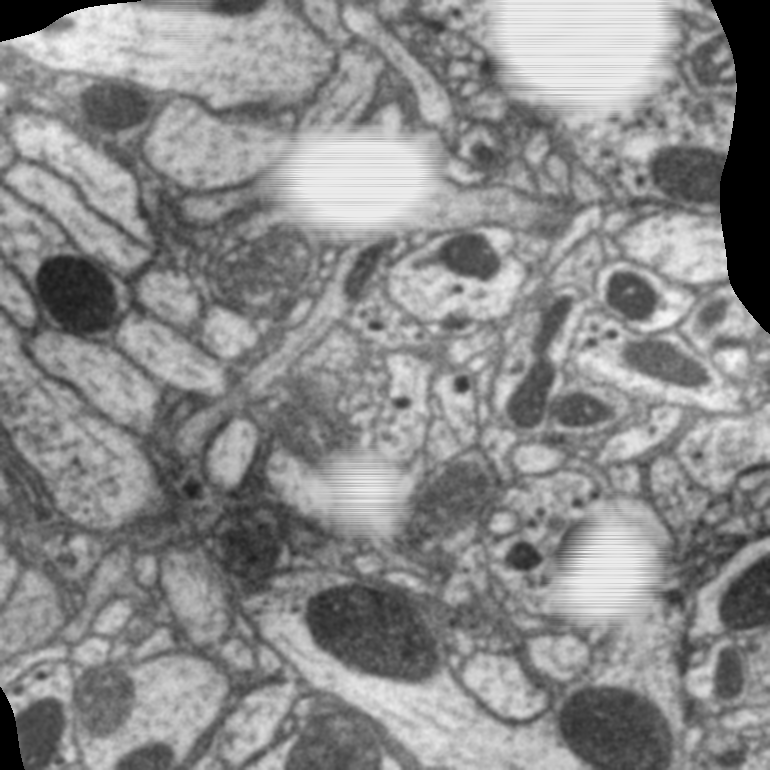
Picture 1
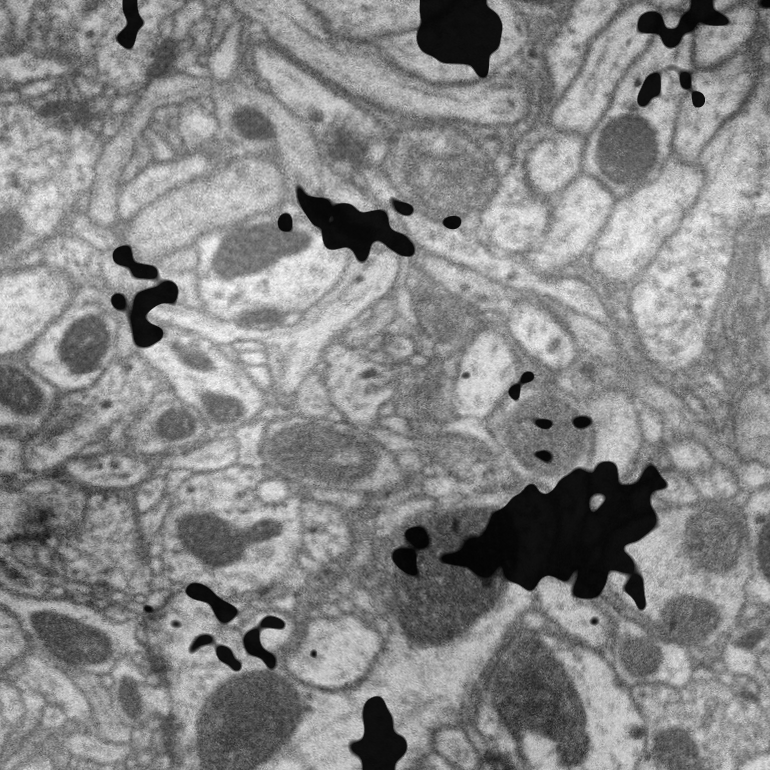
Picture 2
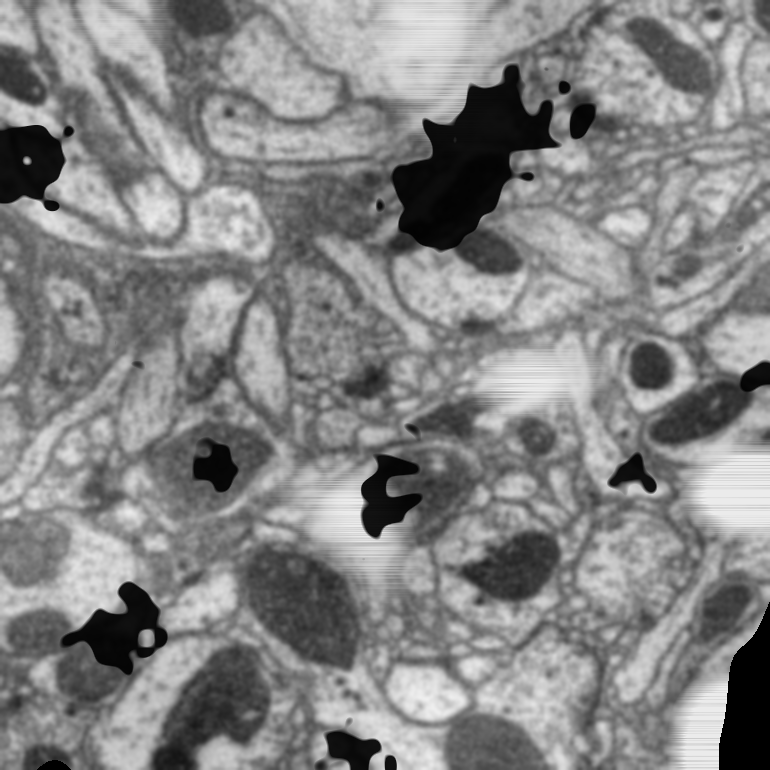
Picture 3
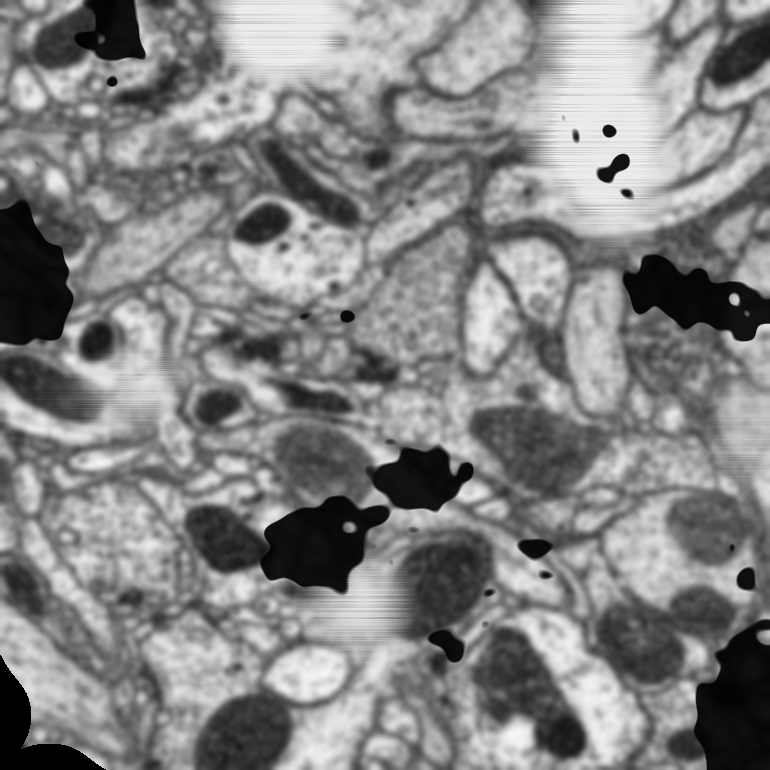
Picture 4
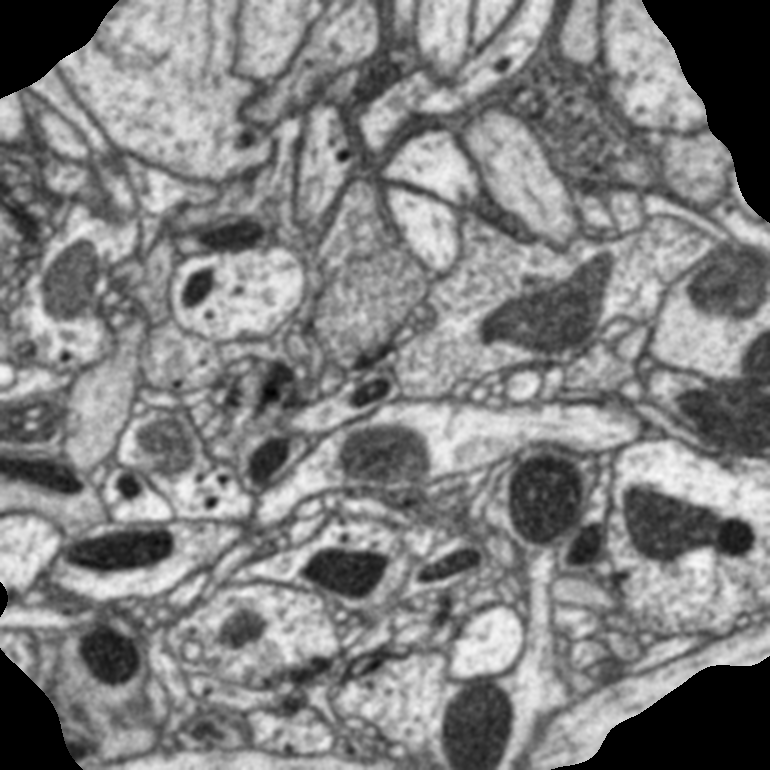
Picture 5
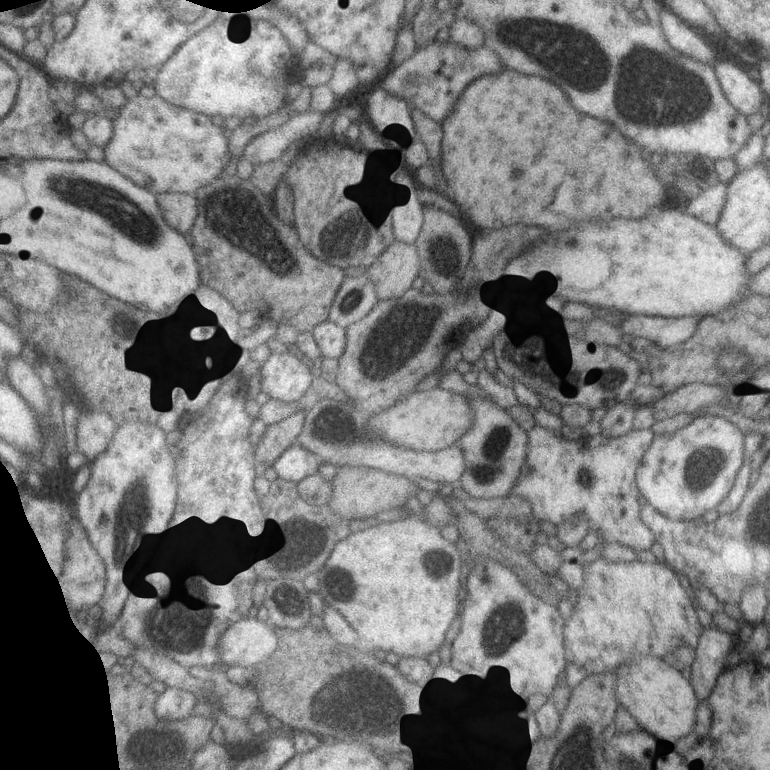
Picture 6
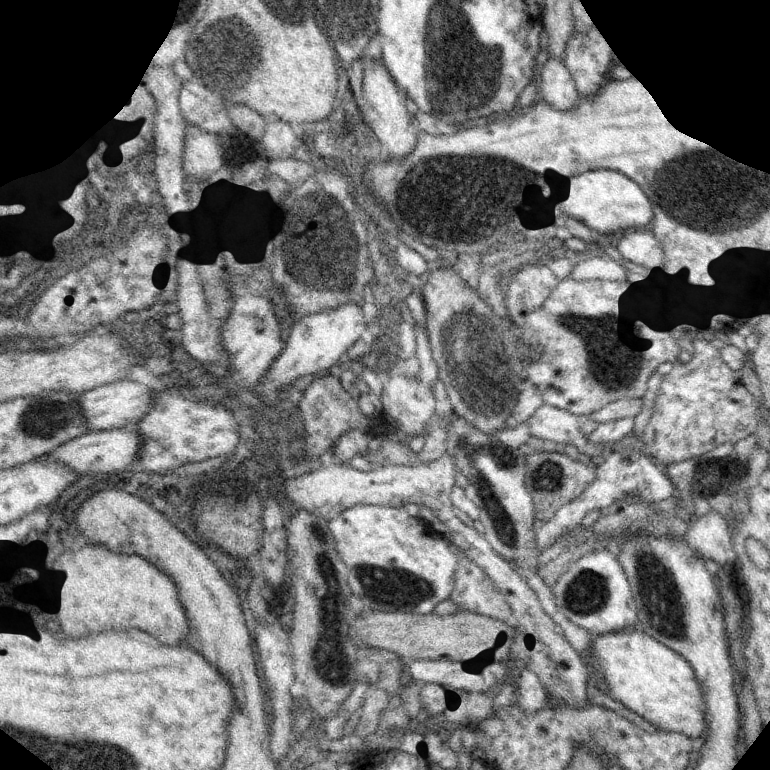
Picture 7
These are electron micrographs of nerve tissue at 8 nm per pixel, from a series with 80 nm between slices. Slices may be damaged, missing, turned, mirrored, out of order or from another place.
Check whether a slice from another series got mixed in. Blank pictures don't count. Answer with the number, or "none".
6

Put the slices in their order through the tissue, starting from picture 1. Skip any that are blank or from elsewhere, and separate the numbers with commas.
1, 2, 7, 3, 4, 5

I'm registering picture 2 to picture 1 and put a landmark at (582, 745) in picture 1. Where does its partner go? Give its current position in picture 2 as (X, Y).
(283, 725)

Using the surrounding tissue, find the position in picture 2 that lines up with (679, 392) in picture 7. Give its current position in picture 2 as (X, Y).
(132, 545)

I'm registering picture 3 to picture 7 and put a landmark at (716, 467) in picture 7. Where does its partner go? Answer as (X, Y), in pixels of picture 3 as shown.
(689, 534)

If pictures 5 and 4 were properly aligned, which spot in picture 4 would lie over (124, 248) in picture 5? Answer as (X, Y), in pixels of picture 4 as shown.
(231, 146)

